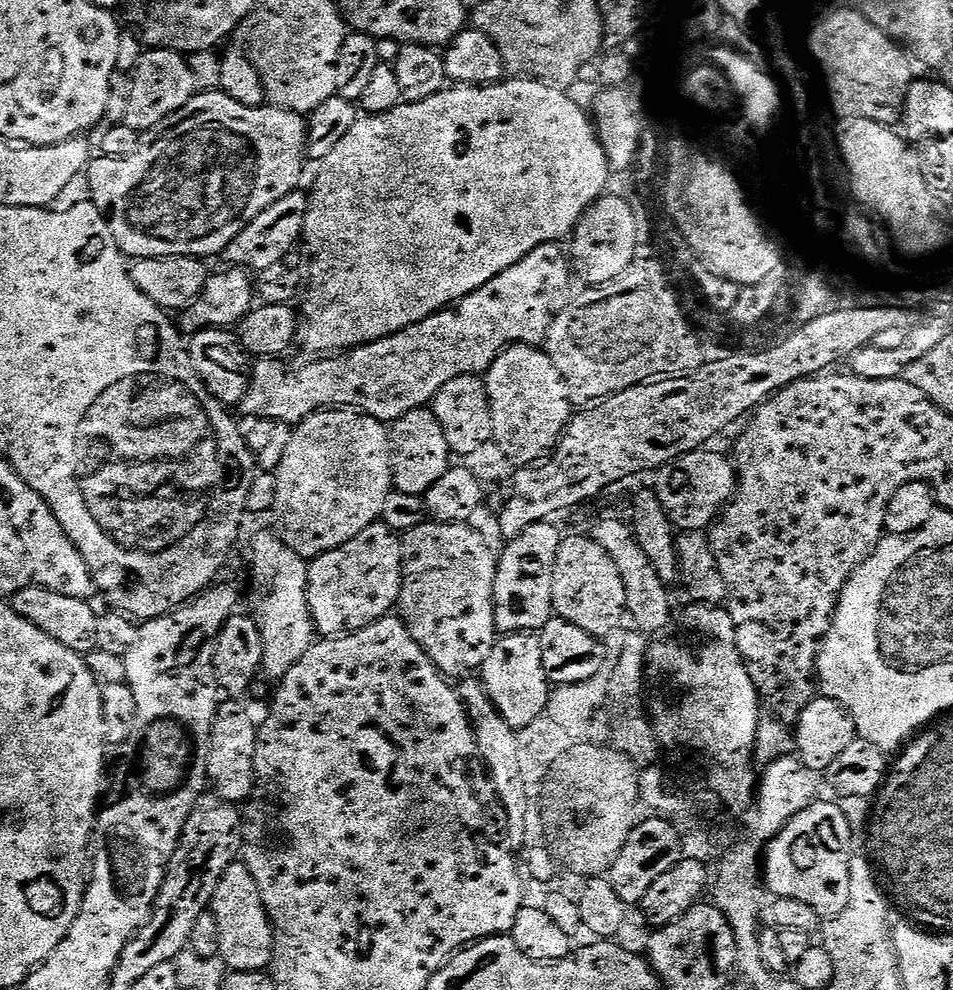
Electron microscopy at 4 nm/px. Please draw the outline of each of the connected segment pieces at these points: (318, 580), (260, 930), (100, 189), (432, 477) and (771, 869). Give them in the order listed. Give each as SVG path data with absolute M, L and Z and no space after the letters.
M383 522L366 526L350 542L315 557L308 564L308 604L315 631L324 638L339 638L378 622L397 607L403 577L401 537Z
M237 862L222 874L212 895L210 911L215 914L220 935L220 955L225 965L234 972L262 972L272 963L272 921L262 902L258 882L250 874L248 865Z
M204 90L193 96L160 134L149 144L141 143L130 158L115 160L100 154L86 169L86 181L92 191L90 199L108 219L110 234L114 234L114 242L118 242L125 257L136 260L163 256L219 257L262 210L301 187L308 126L299 112L275 106L251 108L224 91Z
M425 406L398 418L391 425L392 442L392 482L395 491L402 494L423 496L438 482L450 467L450 453L446 434L442 434L442 426L438 426L438 418L434 418L431 407Z
M817 802L788 821L784 829L767 841L768 853L762 861L762 880L776 898L798 898L806 906L814 906L821 918L831 918L842 914L852 903L854 881L851 878L851 858L854 848L848 845L848 820L836 804Z

